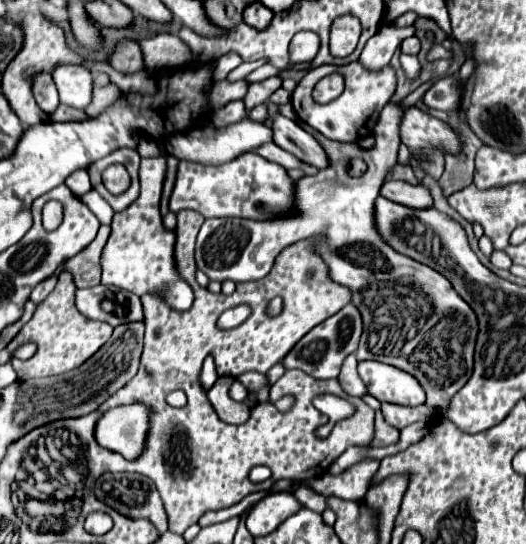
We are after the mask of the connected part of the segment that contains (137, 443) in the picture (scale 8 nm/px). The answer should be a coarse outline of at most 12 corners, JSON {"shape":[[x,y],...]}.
{"shape":[[149,407],[107,411],[99,445],[129,460],[142,453]]}

